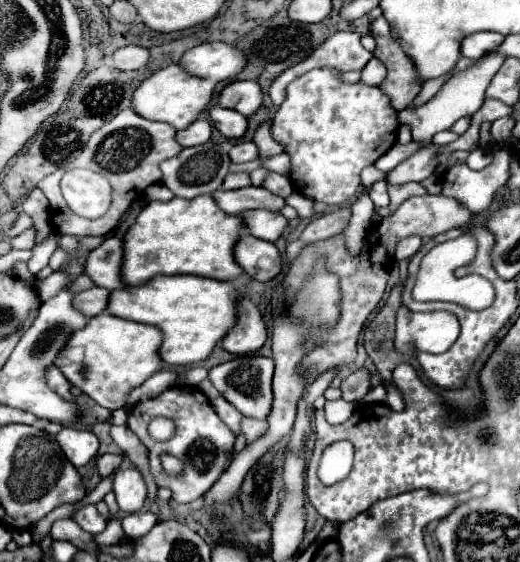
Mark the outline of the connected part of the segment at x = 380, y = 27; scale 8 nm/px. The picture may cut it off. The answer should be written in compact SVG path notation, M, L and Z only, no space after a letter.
M384 17L372 23L372 37L376 39L376 57L386 65L388 77L380 89L392 99L392 105L406 109L422 89L422 79L418 75L412 59L402 51L400 43L392 37L390 25Z

